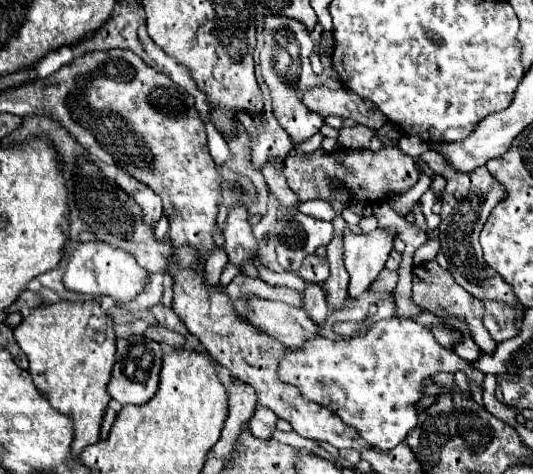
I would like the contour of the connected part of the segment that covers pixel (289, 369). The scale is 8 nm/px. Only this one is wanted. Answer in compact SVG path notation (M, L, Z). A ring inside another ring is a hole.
M398 317L376 321L374 325L368 327L366 333L360 333L352 339L334 341L322 335L308 339L306 343L302 343L302 347L296 349L286 347L282 359L278 359L278 377L284 383L294 385L306 401L328 407L328 411L344 419L348 427L352 427L366 443L370 443L380 451L394 449L416 427L420 413L418 401L424 397L424 381L432 379L440 371L450 371L450 373L462 371L470 381L476 381L478 385L482 385L486 377L482 375L482 371L474 371L474 367L470 367L470 361L438 345L430 329L426 329L420 323L414 323L412 319L398 319Z

